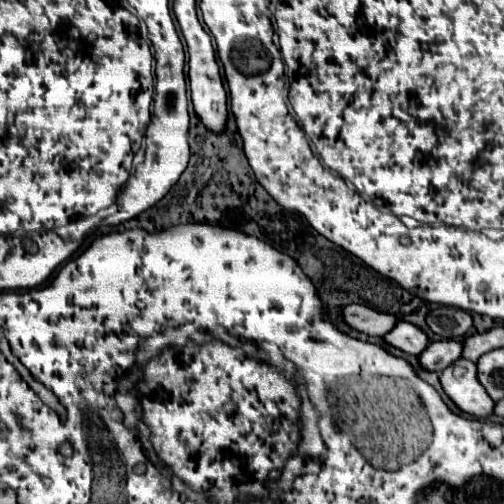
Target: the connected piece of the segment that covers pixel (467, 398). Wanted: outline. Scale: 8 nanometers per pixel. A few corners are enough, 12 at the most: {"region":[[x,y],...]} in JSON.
{"region":[[459,359],[439,383],[465,413],[487,419],[493,399],[477,381],[477,365]]}

